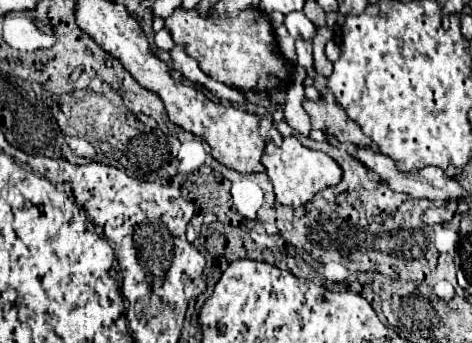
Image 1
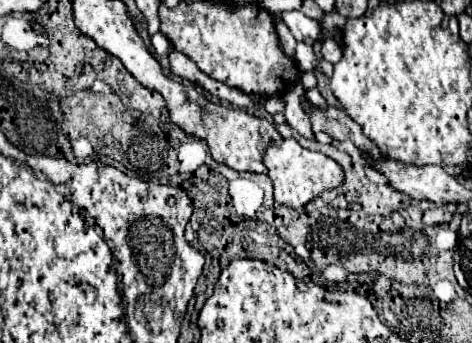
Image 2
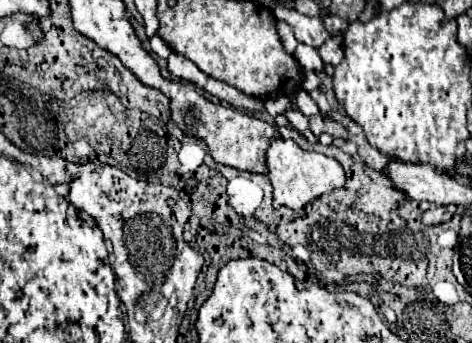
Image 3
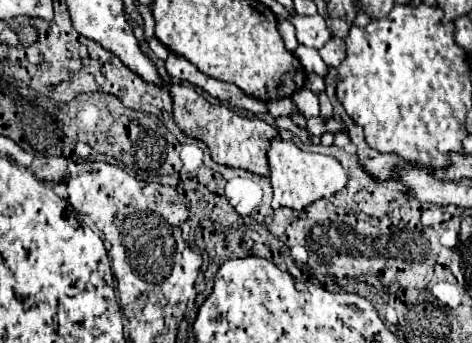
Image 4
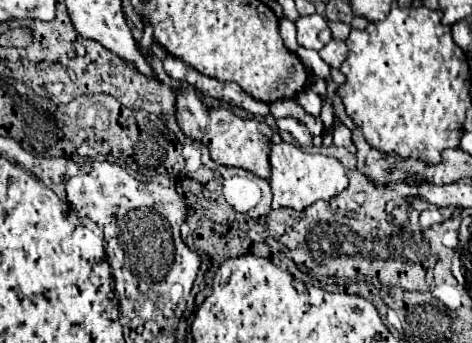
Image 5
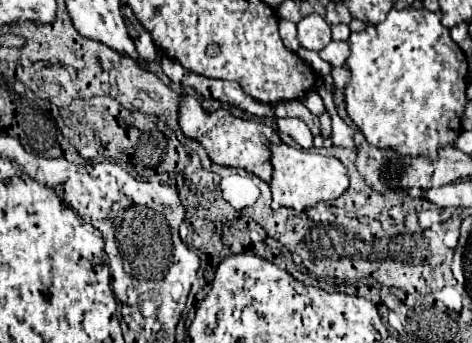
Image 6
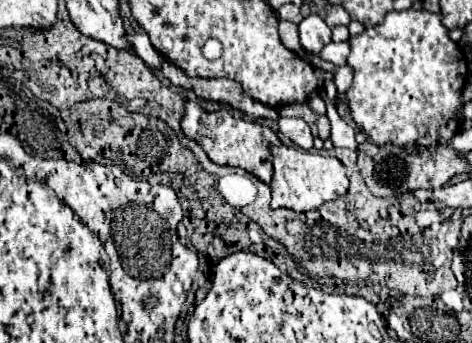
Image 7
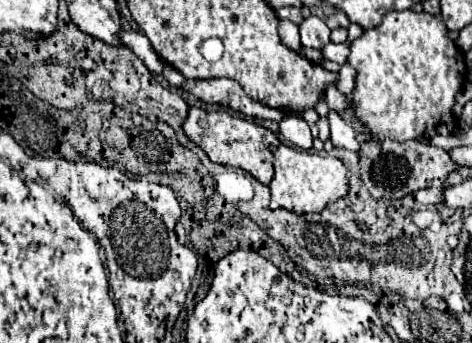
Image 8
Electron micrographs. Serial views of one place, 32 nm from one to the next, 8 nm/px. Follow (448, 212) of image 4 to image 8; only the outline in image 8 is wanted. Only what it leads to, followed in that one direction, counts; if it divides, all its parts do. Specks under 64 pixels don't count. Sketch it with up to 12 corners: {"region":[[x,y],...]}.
{"region":[[420,210],[414,214],[418,228],[428,228],[436,218],[436,210]]}

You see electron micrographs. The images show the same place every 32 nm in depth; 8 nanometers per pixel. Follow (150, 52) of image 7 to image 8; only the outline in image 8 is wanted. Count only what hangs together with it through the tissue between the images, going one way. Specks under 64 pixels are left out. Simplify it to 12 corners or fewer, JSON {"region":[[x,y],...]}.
{"region":[[120,32],[124,42],[152,74],[162,72],[162,58],[144,32]]}

